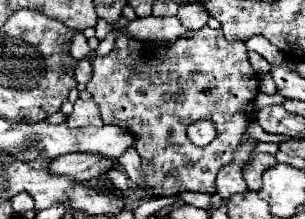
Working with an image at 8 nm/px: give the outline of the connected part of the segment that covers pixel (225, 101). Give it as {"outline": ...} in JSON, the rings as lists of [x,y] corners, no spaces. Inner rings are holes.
{"outline":[[[208,25],[166,45],[134,39],[118,27],[114,27],[114,33],[114,49],[106,57],[92,59],[94,75],[86,85],[86,91],[94,97],[94,103],[100,109],[102,121],[124,127],[136,135],[136,151],[142,157],[144,189],[152,191],[156,197],[178,195],[180,191],[214,195],[218,171],[232,161],[234,151],[244,141],[244,131],[250,125],[250,119],[242,111],[258,95],[258,75],[248,61],[246,45],[242,41],[226,41],[222,29],[210,29]],[[198,119],[210,119],[218,129],[216,139],[206,147],[196,147],[186,135],[188,125]]]}

